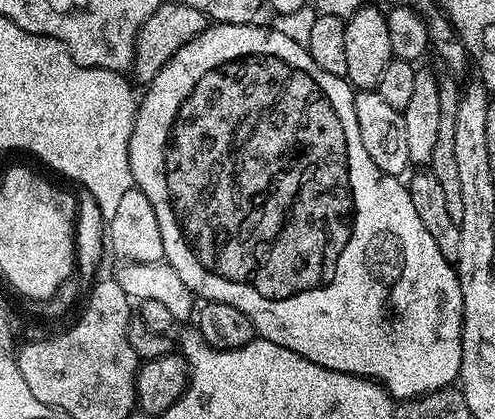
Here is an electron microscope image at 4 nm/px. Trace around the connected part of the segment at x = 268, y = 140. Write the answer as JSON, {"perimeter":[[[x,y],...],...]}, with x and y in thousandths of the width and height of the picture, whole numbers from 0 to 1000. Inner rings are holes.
{"perimeter":[[[418,60],[410,81],[390,91],[380,105],[372,105],[341,138],[331,153],[331,162],[323,162],[319,179],[293,208],[295,227],[289,234],[285,227],[279,243],[279,270],[271,274],[271,303],[259,344],[259,382],[263,384],[273,446],[293,463],[301,484],[307,487],[307,501],[313,506],[315,530],[321,535],[323,568],[329,573],[333,623],[341,625],[347,640],[356,640],[356,659],[364,659],[372,668],[372,678],[384,683],[384,692],[392,704],[412,706],[414,718],[420,721],[465,721],[469,735],[485,735],[491,740],[493,754],[501,754],[501,764],[513,766],[513,795],[523,809],[558,821],[572,835],[588,835],[600,852],[620,854],[630,874],[651,874],[663,888],[715,893],[727,907],[745,907],[786,936],[790,952],[796,955],[851,950],[855,940],[873,931],[915,924],[927,909],[925,890],[929,888],[929,859],[933,857],[933,709],[929,706],[923,642],[913,632],[911,618],[899,616],[889,601],[889,592],[881,592],[881,573],[873,573],[873,563],[861,549],[853,558],[853,568],[780,568],[780,606],[772,606],[772,616],[764,616],[764,625],[756,625],[756,635],[707,644],[707,606],[691,606],[691,597],[699,597],[699,539],[715,539],[715,482],[699,482],[699,368],[743,368],[739,339],[727,334],[727,296],[719,296],[719,272],[723,270],[719,217],[697,186],[671,181],[671,172],[655,172],[655,162],[642,160],[638,143],[630,143],[630,134],[618,122],[616,107],[604,93],[600,100],[598,93],[584,91],[570,72],[543,72],[537,62],[521,60]],[[677,630],[685,637],[683,647],[679,647],[683,683],[673,702],[663,675],[667,673],[667,635],[677,635]],[[618,673],[653,673],[653,678],[659,678],[659,692],[655,697],[634,687],[634,702],[616,702],[608,711],[602,704],[602,692],[618,692]]]}

